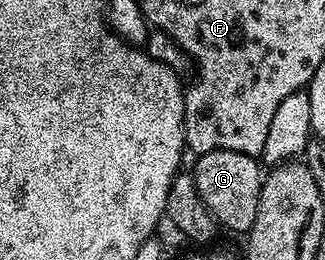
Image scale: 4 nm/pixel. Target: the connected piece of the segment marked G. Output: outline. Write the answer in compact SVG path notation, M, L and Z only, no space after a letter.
M210 151L201 153L195 158L196 194L221 226L240 235L247 234L248 228L254 223L254 215L258 215L258 199L262 180L262 165L257 158L239 153L238 151Z

